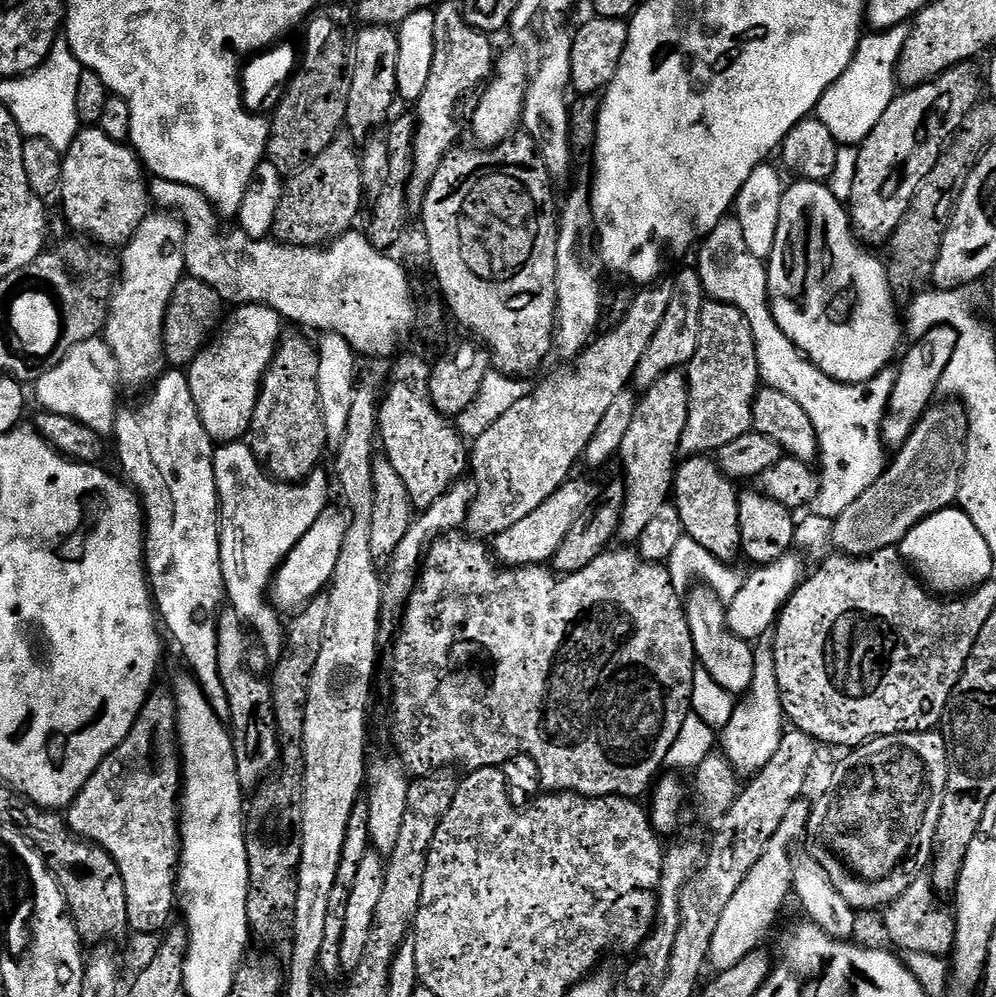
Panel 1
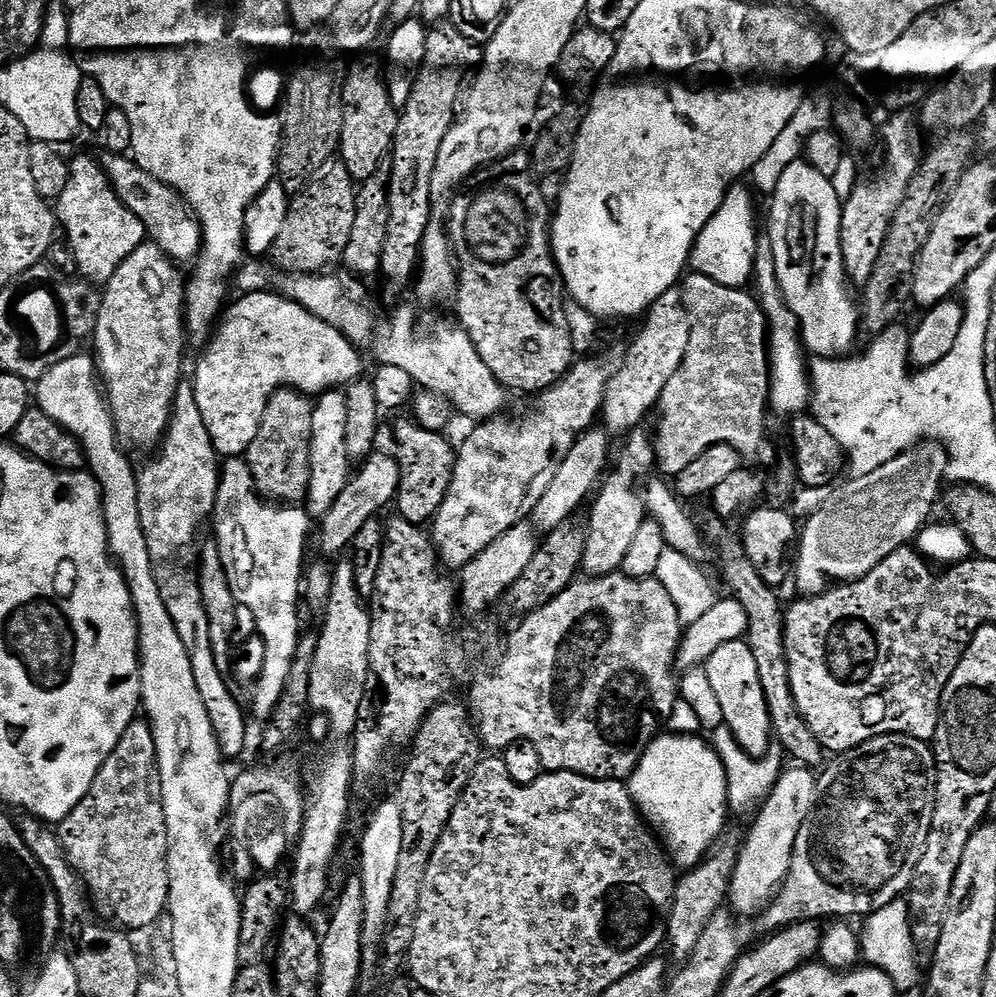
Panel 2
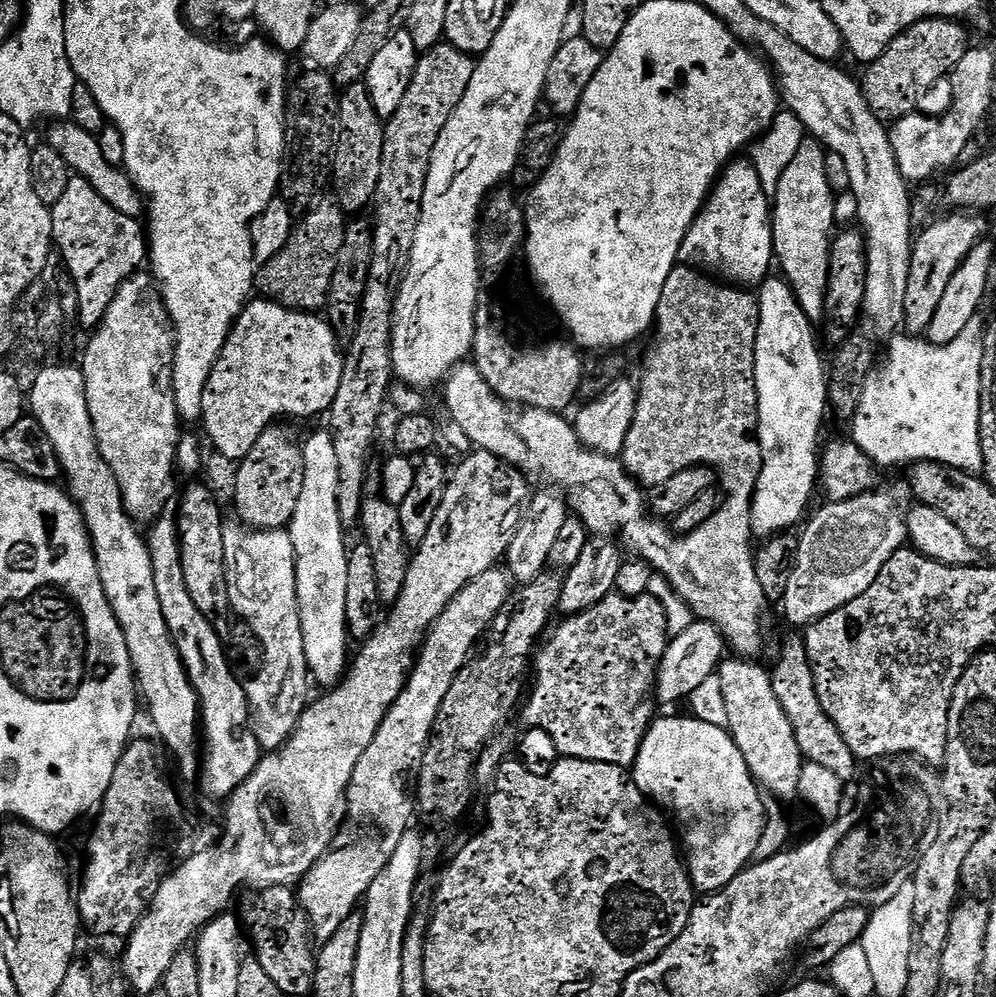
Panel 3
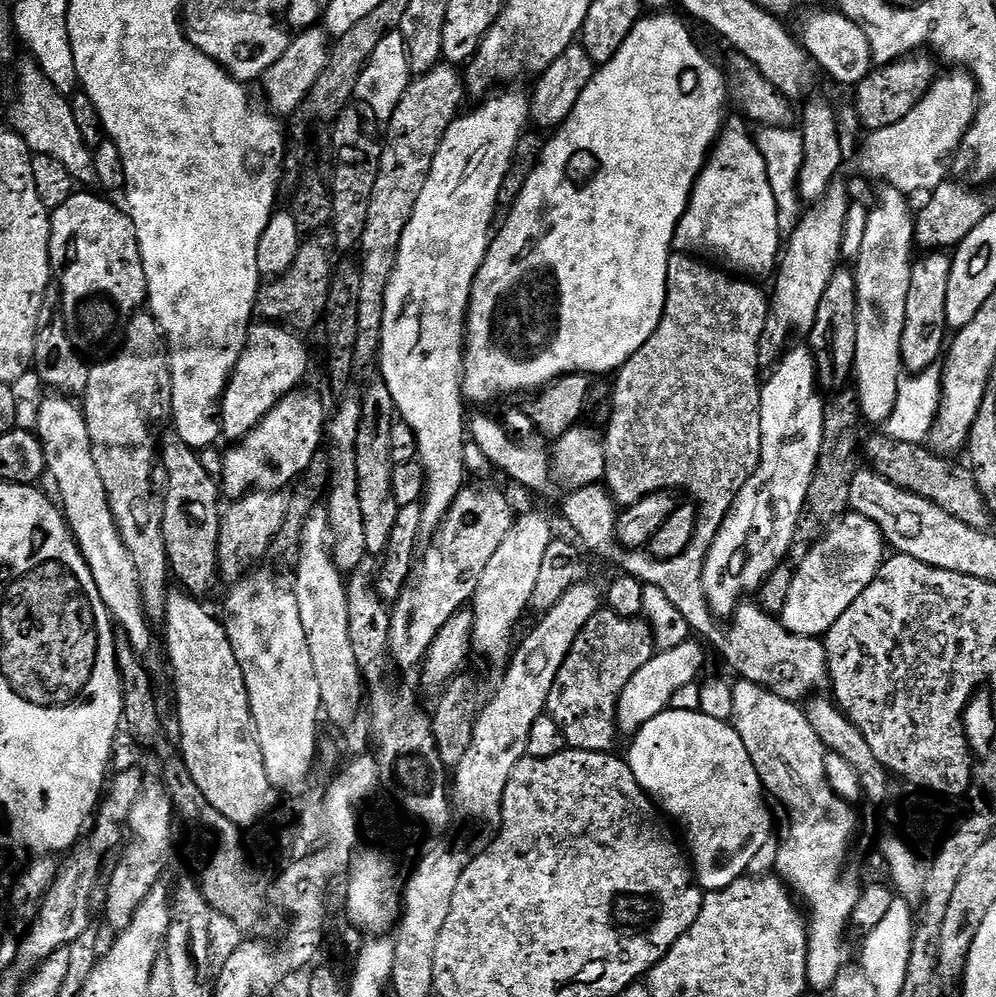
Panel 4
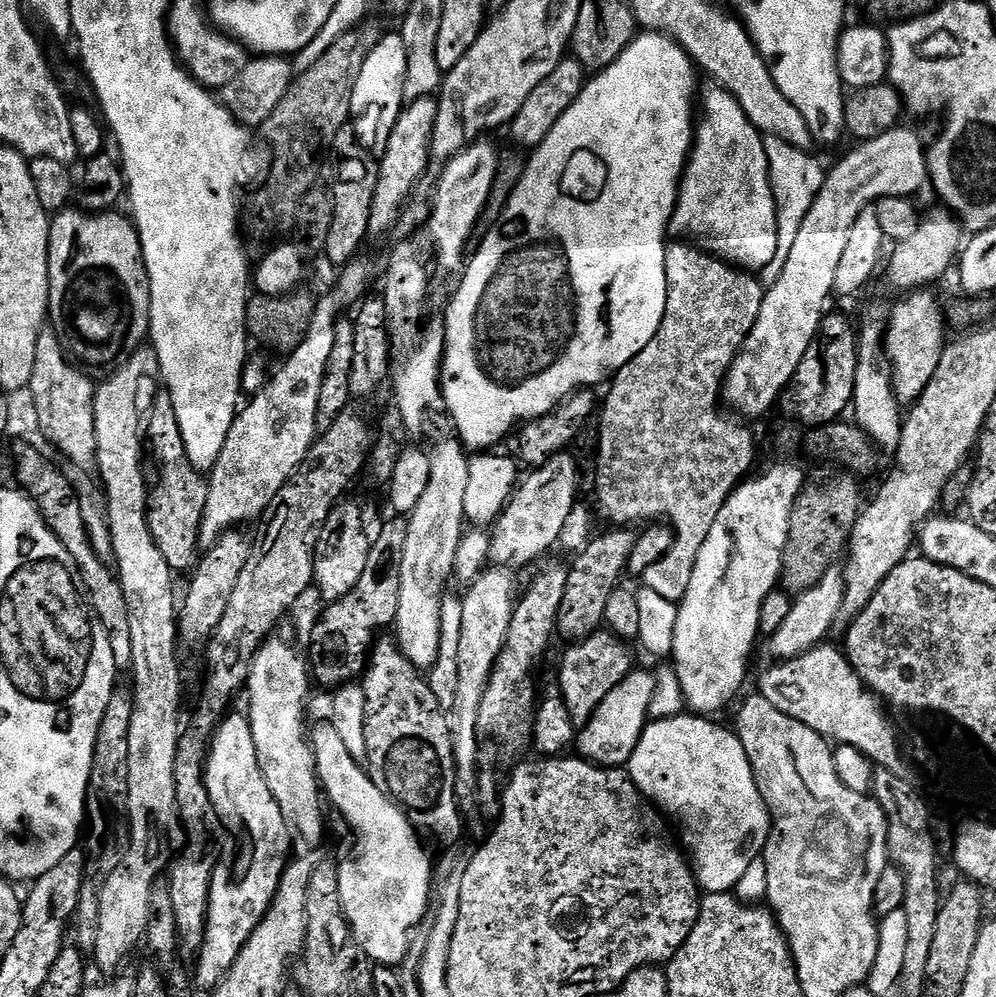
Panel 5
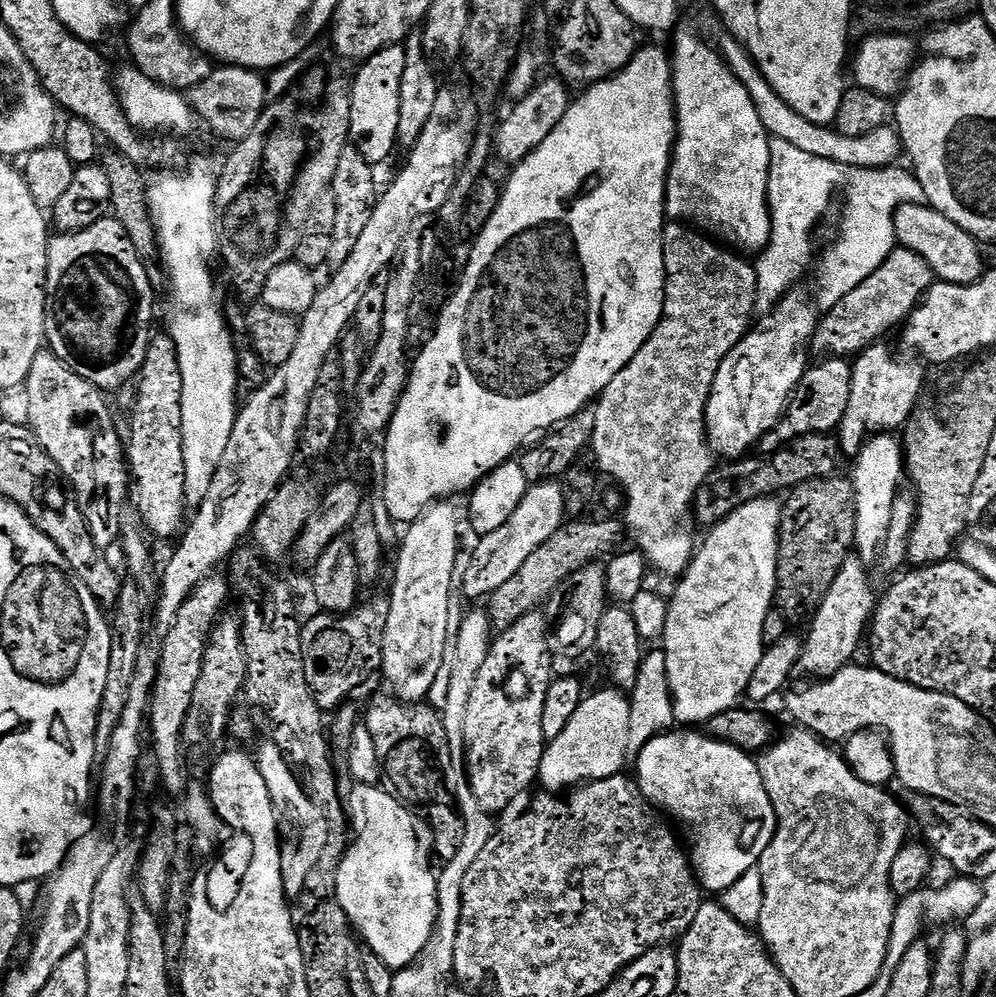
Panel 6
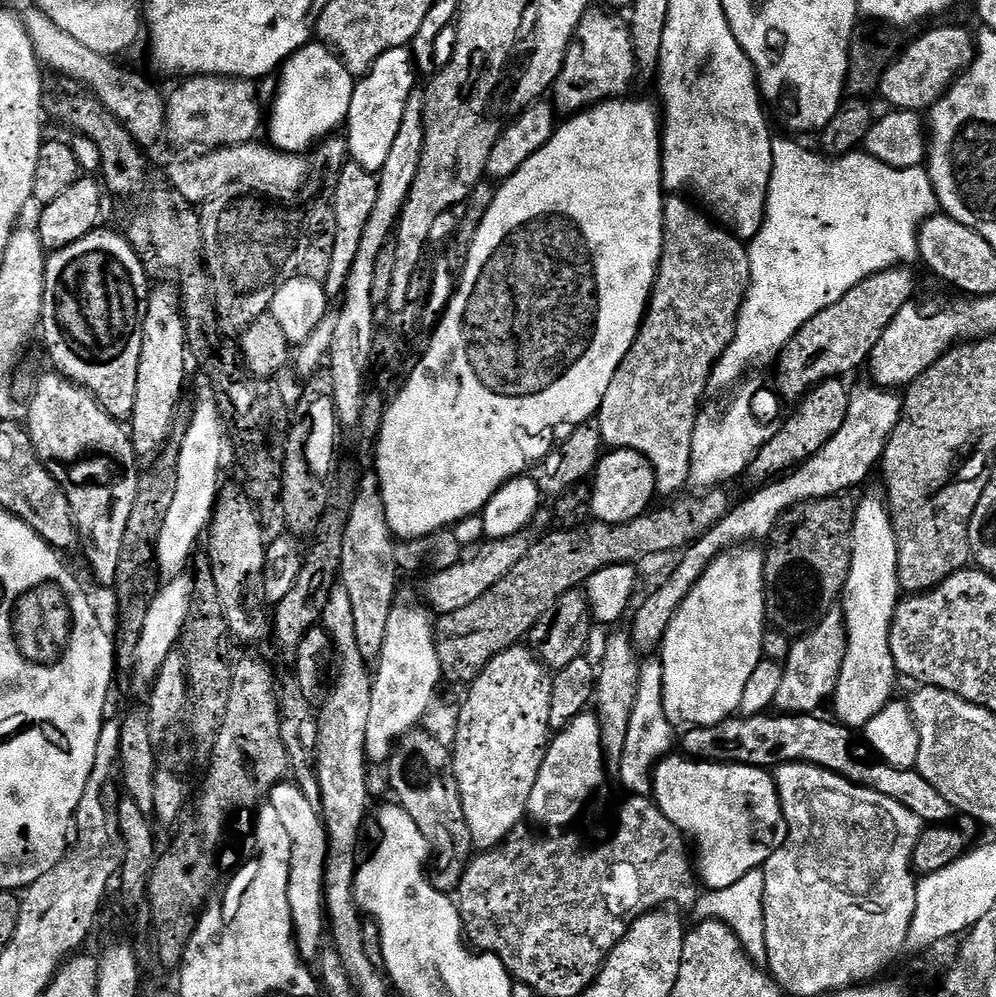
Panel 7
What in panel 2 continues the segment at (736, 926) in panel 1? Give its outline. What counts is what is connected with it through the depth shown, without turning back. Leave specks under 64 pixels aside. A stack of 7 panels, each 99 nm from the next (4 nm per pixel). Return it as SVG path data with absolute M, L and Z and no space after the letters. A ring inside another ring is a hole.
M804 766L792 768L781 773L773 790L755 815L756 822L746 838L744 848L742 844L737 853L728 904L730 908L731 906L734 908L732 910L737 915L744 918L759 915L775 899L781 885L788 877L798 831L818 803L818 780L815 773Z

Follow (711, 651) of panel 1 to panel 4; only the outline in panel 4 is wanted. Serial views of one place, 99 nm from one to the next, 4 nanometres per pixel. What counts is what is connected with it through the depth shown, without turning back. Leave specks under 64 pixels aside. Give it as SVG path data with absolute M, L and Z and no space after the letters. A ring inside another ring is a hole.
M737 679L732 684L734 694L734 710L731 723L734 725L738 738L742 738L742 746L746 746L746 754L750 754L750 762L754 762L754 770L758 770L760 783L769 797L775 792L784 792L790 788L802 790L804 784L800 776L794 774L794 760L808 760L808 768L814 774L824 772L826 749L818 734L810 726L808 715L799 703L782 698L762 686L749 680ZM796 784L796 786L794 786Z

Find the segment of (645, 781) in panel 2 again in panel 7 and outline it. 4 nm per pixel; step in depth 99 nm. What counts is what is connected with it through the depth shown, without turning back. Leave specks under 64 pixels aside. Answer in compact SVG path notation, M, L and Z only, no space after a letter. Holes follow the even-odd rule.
M672 754L656 765L652 773L652 792L660 812L666 814L666 818L670 818L676 829L694 845L694 868L705 889L734 886L738 878L763 869L770 854L784 841L784 807L780 805L780 791L771 771L741 764L697 762Z

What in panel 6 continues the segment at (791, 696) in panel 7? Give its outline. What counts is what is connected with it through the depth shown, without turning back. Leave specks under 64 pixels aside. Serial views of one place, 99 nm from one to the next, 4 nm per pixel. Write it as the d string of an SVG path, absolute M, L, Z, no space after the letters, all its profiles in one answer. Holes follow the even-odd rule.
M856 554L849 555L848 560L842 562L838 578L834 578L826 598L822 598L822 606L818 606L807 625L808 637L805 635L800 645L799 675L812 676L808 678L813 681L826 680L857 659L860 639L863 636L865 639L878 603L878 592L872 589L872 580L864 568L867 568L865 561Z

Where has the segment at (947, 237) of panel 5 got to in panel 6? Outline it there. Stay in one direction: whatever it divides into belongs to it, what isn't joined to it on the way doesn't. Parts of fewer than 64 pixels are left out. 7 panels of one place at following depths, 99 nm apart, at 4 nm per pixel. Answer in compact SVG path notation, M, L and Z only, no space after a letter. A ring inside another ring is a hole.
M897 246L888 255L886 262L882 262L882 266L878 266L878 270L874 270L874 274L870 274L870 278L866 278L861 284L854 286L854 290L850 290L850 294L846 294L846 298L839 300L834 307L827 309L819 317L816 332L812 336L811 351L815 355L817 352L817 357L820 358L852 358L865 352L870 345L883 341L884 335L891 328L899 329L903 325L908 315L919 304L920 299L928 293L928 287L933 282L934 277L927 262L918 254L914 254L914 250L906 250Z

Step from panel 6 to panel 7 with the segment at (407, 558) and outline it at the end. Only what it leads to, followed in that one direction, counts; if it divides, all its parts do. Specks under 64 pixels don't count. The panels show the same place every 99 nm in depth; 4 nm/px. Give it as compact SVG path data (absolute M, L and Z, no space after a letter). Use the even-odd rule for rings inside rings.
M397 603L390 614L381 656L374 668L370 722L366 722L366 754L373 765L383 765L396 742L419 725L416 723L427 714L439 684L442 673L433 613L424 606Z

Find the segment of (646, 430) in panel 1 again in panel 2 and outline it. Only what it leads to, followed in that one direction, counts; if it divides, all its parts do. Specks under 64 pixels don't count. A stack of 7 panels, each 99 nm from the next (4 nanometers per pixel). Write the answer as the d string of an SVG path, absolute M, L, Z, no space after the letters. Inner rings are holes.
M643 427L633 428L627 433L624 449L620 452L620 465L612 477L603 481L602 487L591 501L592 514L586 523L587 542L584 547L583 571L589 577L609 576L611 572L623 569L626 554L638 530L646 519L645 497L641 489L636 489L640 476L647 477L648 471L656 464L656 449L651 435L644 433ZM609 479L609 480L608 480ZM608 480L608 481L607 481ZM604 488L604 489L603 489ZM601 491L601 492L600 492ZM600 492L600 493L599 493ZM596 500L596 501L595 501ZM588 571L588 572L587 572Z

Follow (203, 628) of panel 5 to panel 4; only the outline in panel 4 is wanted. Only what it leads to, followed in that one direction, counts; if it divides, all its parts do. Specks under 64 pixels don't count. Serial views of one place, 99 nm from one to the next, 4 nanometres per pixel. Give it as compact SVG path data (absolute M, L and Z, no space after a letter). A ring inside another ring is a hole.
M257 490L231 501L223 509L220 517L220 537L218 538L218 566L220 580L231 586L245 575L264 555L272 543L277 543L280 531L288 513L289 497L283 491L265 492Z

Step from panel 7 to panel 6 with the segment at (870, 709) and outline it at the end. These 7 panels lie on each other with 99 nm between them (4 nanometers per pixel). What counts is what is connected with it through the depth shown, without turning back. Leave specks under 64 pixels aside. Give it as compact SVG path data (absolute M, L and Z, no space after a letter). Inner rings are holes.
M876 434L864 441L864 447L854 458L851 481L856 488L856 542L855 551L865 562L875 561L888 531L890 514L901 493L900 479L906 476L904 450L901 441L892 434Z

